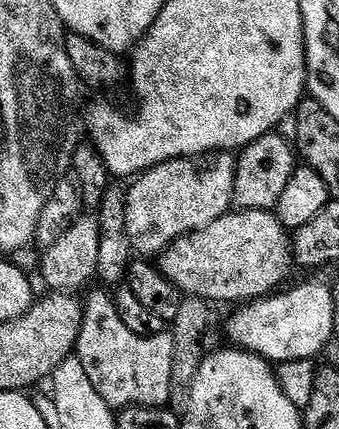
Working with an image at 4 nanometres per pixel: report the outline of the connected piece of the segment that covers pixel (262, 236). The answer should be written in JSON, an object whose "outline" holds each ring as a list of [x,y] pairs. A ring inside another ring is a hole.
{"outline":[[[243,209],[234,215],[230,215],[229,218],[224,220],[218,226],[204,230],[202,234],[200,234],[203,236],[201,236],[200,239],[193,240],[192,243],[189,244],[188,247],[175,259],[173,274],[179,283],[180,288],[182,288],[188,296],[195,296],[199,299],[203,299],[204,302],[214,305],[215,307],[216,305],[219,307],[229,307],[228,309],[236,308],[238,305],[257,302],[259,299],[277,297],[285,287],[283,282],[287,279],[287,255],[289,259],[289,231],[287,235],[287,227],[289,228],[289,223],[282,214],[279,215],[270,215],[267,211],[246,211],[246,209]]]}

